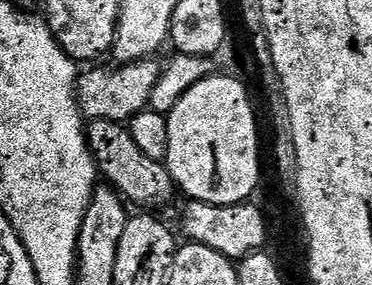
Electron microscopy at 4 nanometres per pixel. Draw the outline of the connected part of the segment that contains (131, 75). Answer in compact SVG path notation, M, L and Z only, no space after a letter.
M145 58L143 60L134 60L131 62L121 63L120 68L96 68L100 66L92 66L88 73L81 75L76 81L74 89L75 101L83 115L89 121L94 120L118 120L128 122L133 116L144 111L149 107L148 99L154 90L154 86L158 82L162 71L161 61L156 61L156 58Z

